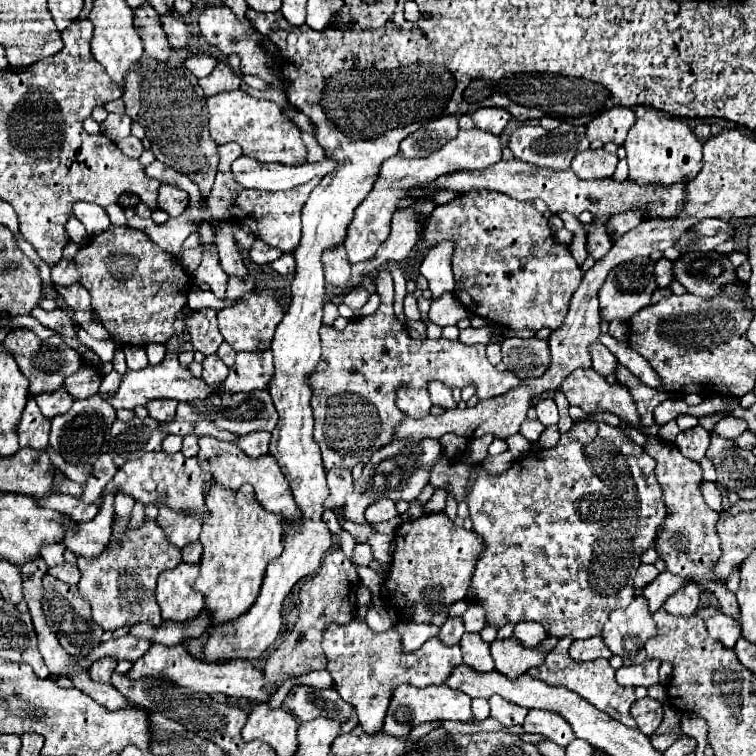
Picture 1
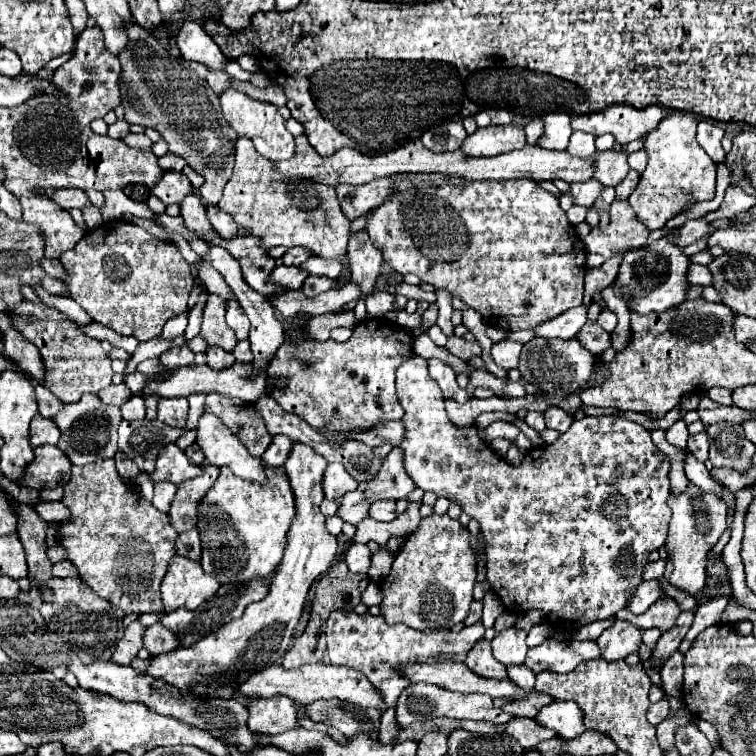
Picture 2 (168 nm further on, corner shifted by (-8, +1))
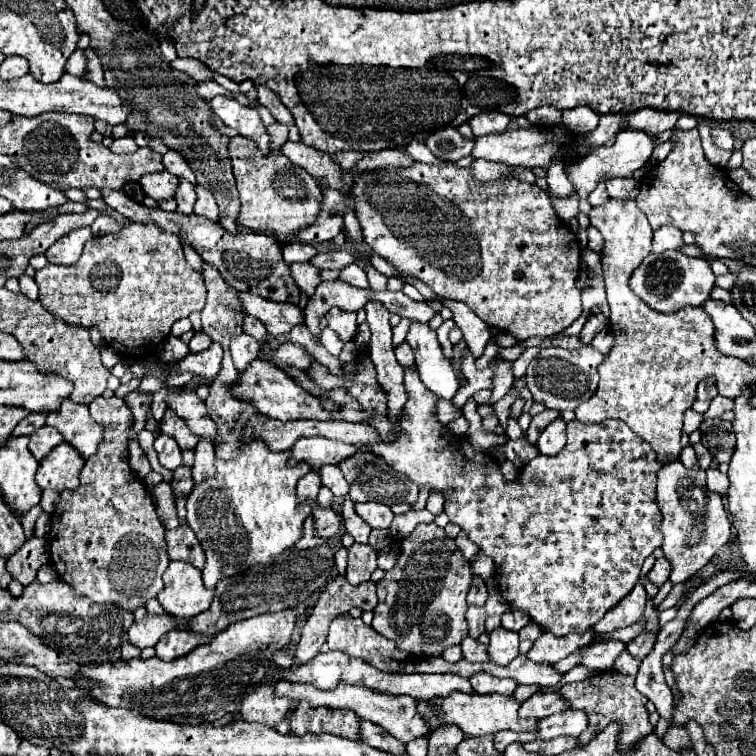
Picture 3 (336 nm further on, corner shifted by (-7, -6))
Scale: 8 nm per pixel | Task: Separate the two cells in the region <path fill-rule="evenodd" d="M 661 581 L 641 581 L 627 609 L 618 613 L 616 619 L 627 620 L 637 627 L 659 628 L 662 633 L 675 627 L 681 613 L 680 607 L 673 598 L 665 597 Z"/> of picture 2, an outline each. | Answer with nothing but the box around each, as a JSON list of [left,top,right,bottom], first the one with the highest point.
[[627,579,665,615],[616,596,680,633]]

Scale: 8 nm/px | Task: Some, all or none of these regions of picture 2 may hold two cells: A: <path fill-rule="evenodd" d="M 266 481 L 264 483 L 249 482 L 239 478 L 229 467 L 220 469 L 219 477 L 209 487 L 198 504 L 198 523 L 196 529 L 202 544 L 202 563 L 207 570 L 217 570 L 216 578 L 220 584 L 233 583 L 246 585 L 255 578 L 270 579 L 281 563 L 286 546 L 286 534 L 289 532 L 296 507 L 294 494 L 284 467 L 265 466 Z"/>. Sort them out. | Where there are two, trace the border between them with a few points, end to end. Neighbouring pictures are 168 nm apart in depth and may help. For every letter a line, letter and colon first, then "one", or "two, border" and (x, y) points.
A: one

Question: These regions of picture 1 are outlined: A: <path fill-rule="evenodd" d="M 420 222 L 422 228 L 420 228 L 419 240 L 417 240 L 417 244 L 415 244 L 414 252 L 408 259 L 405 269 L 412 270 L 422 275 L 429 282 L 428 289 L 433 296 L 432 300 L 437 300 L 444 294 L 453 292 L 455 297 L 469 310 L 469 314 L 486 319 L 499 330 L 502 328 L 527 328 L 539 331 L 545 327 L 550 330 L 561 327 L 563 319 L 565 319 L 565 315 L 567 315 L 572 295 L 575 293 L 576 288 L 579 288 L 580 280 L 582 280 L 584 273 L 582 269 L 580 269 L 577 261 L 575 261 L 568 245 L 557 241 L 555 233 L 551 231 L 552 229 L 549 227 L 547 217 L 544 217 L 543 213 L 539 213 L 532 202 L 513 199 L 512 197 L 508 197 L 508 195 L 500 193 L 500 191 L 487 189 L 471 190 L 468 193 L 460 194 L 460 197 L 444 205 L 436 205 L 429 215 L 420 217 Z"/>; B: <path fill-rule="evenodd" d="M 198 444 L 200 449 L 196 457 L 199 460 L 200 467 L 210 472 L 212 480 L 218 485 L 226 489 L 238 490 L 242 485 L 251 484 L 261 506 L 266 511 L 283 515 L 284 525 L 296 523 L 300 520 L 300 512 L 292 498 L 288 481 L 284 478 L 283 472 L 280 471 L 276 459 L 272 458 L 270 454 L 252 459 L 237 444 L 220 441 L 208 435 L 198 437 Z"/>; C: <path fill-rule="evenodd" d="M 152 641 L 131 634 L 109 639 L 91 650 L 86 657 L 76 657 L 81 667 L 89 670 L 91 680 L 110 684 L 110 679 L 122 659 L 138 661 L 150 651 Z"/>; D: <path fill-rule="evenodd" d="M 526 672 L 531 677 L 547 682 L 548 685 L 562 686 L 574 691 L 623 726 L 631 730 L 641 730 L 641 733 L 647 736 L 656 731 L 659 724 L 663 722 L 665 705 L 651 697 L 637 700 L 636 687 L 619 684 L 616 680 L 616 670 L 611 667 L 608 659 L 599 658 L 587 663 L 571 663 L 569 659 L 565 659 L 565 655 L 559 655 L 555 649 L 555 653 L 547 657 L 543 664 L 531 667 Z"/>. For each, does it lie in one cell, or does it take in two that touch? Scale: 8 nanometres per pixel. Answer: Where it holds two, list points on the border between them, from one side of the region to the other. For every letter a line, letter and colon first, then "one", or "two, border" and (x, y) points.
A: two, border (416, 272), (422, 259), (437, 244), (449, 241), (453, 245), (450, 257), (453, 291)
B: one
C: two, border (118, 661), (113, 656), (103, 655), (93, 661), (88, 669)
D: two, border (636, 699), (629, 711), (639, 729)

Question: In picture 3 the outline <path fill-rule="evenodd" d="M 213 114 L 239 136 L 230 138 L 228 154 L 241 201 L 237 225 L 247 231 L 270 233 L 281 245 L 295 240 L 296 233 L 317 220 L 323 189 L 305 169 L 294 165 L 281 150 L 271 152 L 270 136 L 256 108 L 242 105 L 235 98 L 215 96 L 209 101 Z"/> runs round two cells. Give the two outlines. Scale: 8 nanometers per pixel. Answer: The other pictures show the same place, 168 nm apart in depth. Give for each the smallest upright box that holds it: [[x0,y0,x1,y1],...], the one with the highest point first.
[[209,95,271,156],[228,138,323,245]]

